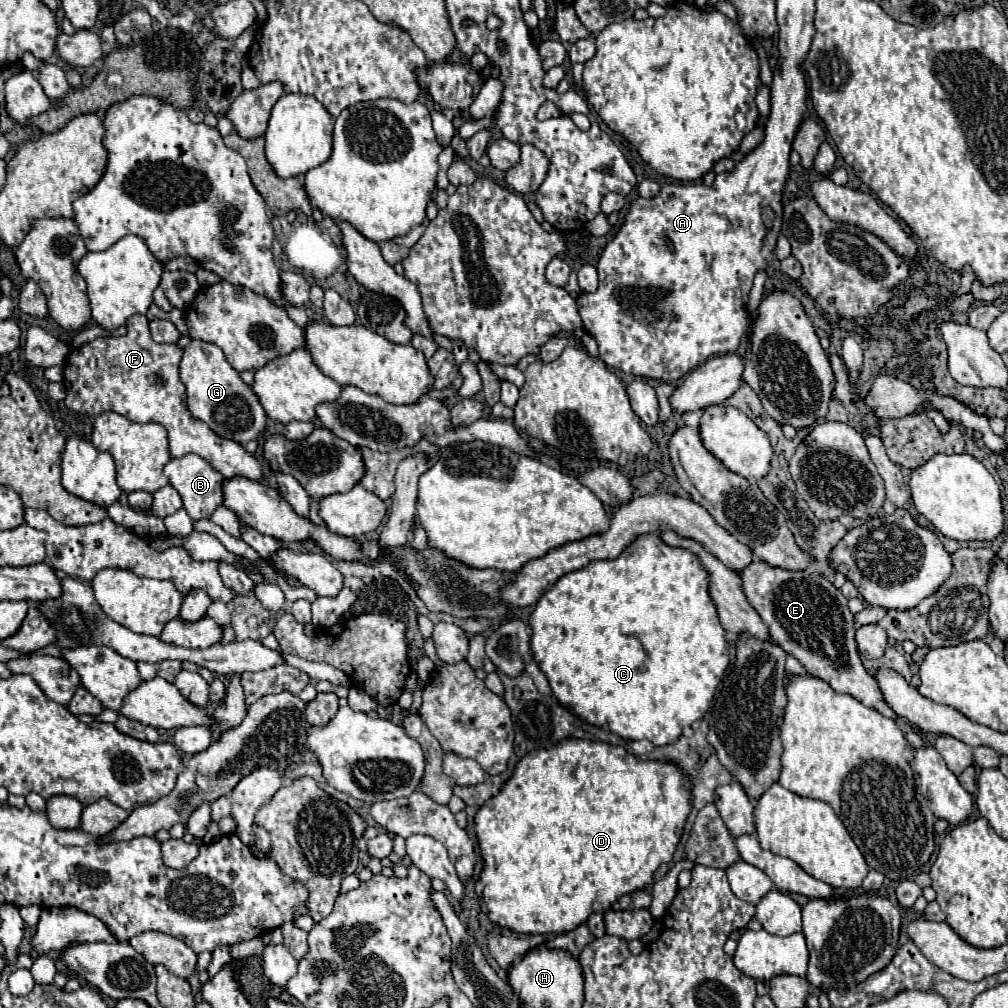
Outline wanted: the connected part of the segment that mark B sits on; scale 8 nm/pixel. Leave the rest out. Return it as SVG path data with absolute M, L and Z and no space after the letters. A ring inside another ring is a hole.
M188 453L184 457L178 459L170 459L170 463L164 467L166 477L170 479L170 485L180 493L184 509L188 511L188 515L198 521L198 519L210 519L212 513L216 511L216 507L220 507L224 503L224 475L218 473L206 459L202 459L196 453Z

